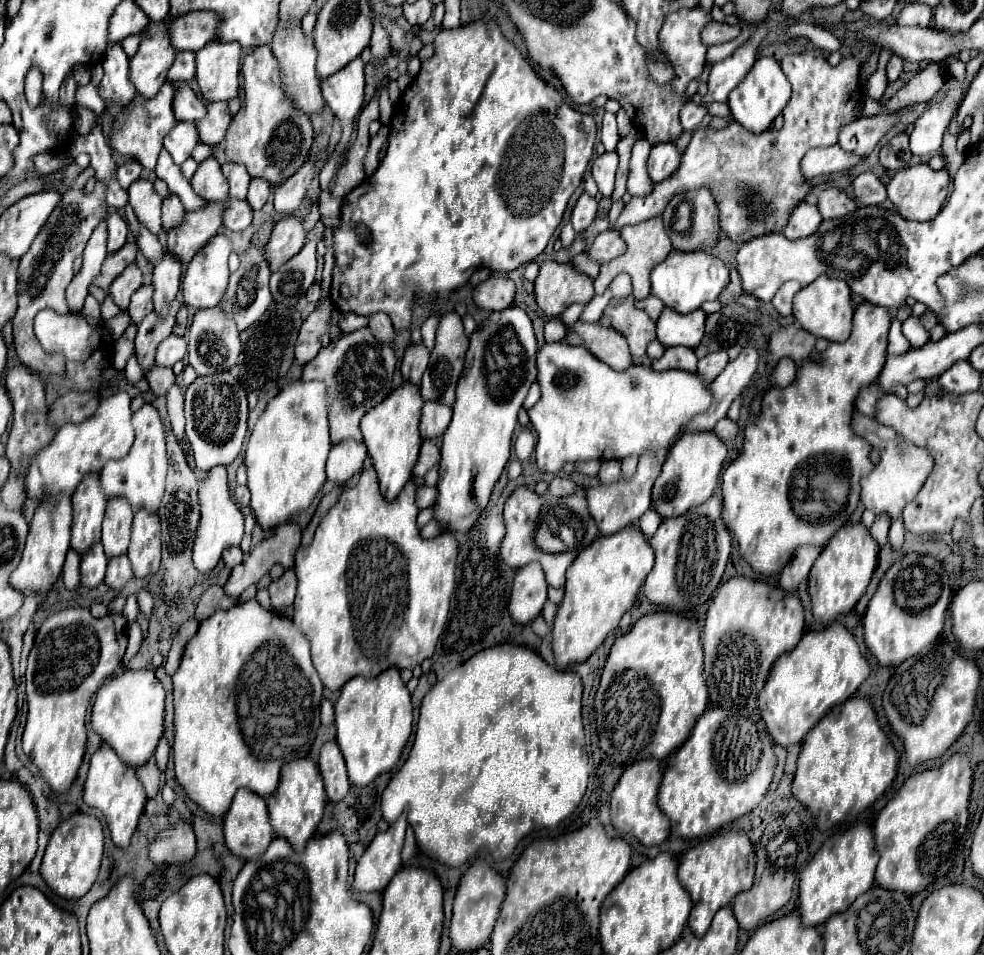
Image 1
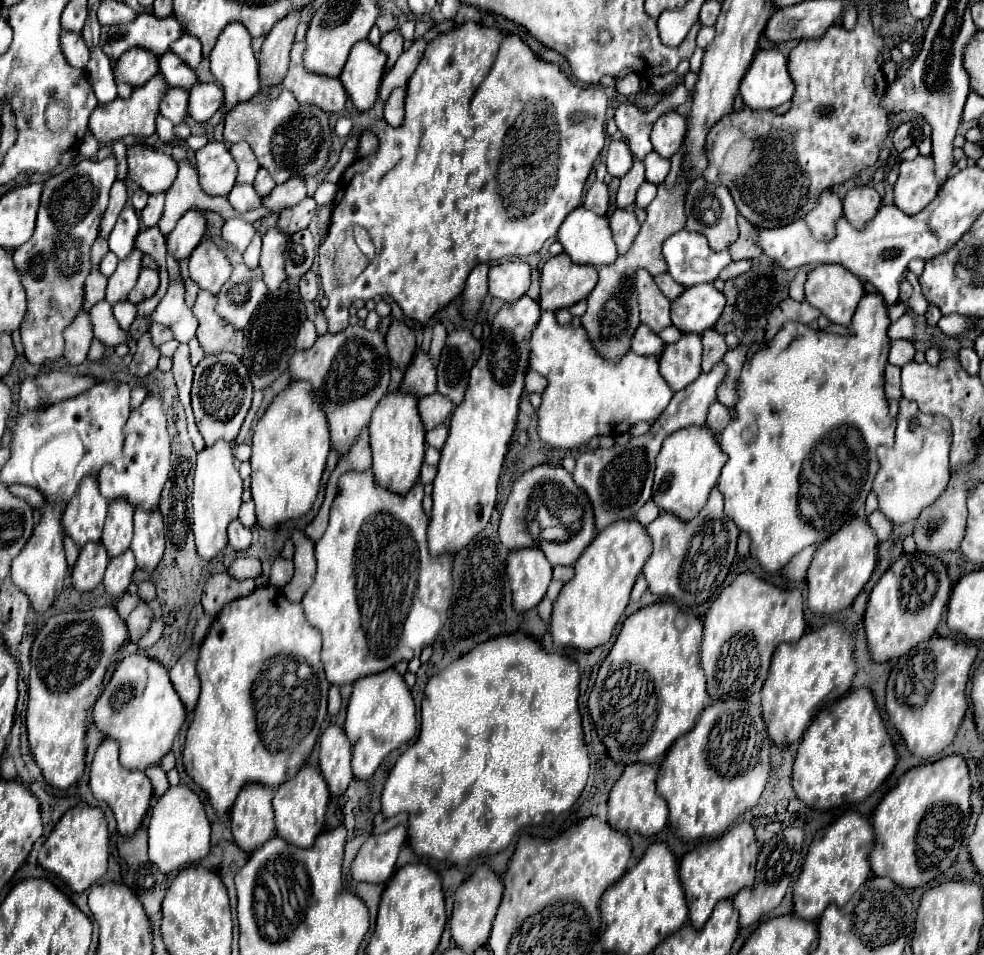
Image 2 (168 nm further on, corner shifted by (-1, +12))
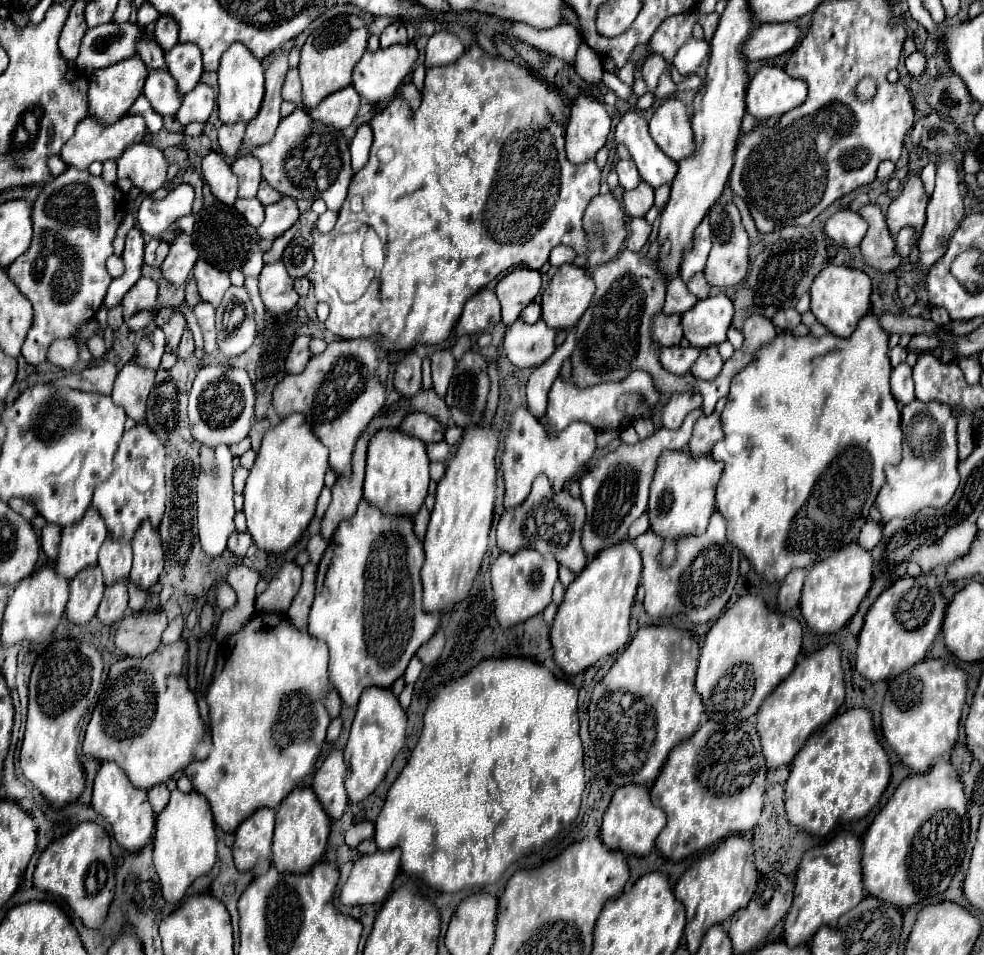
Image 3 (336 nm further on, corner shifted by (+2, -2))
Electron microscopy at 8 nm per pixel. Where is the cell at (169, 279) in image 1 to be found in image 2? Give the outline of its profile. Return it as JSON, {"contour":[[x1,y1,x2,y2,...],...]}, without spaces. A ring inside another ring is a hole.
{"contour":[[170,277,168,291,162,297,162,301,158,303,150,321,170,327,174,331,174,339,178,343,188,343,194,337,198,321,196,321,192,309,188,309,184,303,184,283,180,283,180,279]]}

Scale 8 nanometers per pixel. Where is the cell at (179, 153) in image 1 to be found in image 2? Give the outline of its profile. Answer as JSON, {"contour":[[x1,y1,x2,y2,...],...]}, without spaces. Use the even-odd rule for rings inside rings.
{"contour":[[170,87,164,101,160,103,160,113,170,119,174,125,186,123,188,117,188,93,176,87]]}

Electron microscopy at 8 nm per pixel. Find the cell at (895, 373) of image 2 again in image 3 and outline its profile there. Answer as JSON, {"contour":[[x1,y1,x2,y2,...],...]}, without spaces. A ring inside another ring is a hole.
{"contour":[[901,363,891,371,891,391,893,391,895,399,905,403,905,405,915,399,915,387,913,387,911,371,913,369,907,363]]}

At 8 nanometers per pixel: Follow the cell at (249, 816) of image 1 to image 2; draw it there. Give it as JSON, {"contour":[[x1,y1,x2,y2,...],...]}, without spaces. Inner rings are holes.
{"contour":[[248,783,240,789,230,817,234,841,242,851,252,853,274,835,272,797,274,791,266,785]]}

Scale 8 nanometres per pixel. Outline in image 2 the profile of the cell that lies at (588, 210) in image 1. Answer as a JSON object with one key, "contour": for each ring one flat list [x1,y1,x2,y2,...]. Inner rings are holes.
{"contour":[[594,181,590,189,586,191,582,207,596,213,596,215,606,215,608,211,608,187,602,181]]}

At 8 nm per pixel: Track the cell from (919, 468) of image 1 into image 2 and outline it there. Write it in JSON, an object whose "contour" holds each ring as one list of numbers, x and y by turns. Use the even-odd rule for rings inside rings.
{"contour":[[906,399,898,401,896,441,892,448,878,447,880,469,874,477,872,491,878,495,880,511,896,525,914,521,924,507,936,501,948,485,950,425,944,417,932,417,918,411,918,405]]}

